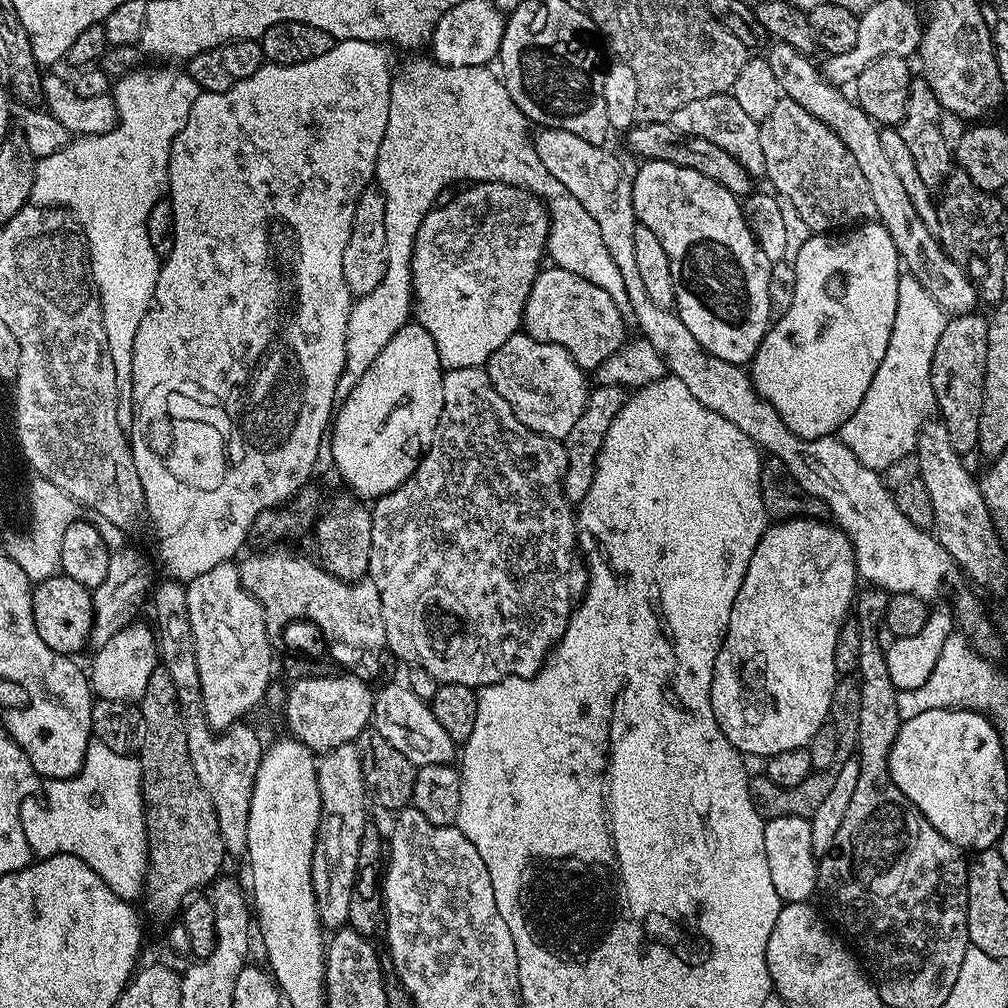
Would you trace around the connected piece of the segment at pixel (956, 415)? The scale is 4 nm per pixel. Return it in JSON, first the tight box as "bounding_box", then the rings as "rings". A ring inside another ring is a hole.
{"bounding_box":[932,311,988,454],"rings":[[[970,311],[964,316],[952,316],[945,323],[932,363],[932,385],[938,416],[950,434],[950,443],[954,450],[961,454],[975,453],[980,442],[978,426],[982,418],[984,397],[988,320],[976,315],[975,311]]]}

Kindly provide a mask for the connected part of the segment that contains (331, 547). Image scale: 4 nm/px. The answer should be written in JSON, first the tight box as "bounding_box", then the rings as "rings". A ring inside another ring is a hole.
{"bounding_box":[314,495,372,582],"rings":[[[351,495],[348,496],[338,497],[329,508],[327,505],[321,511],[314,529],[317,552],[315,555],[318,557],[320,567],[325,568],[332,576],[340,580],[359,582],[365,579],[370,572],[372,510],[367,503]]]}

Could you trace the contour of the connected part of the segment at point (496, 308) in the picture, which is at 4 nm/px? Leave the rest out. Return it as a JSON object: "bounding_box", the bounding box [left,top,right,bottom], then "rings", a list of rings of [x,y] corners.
{"bounding_box":[412,182,550,370],"rings":[[[476,182],[465,188],[468,189],[465,192],[458,193],[453,200],[446,201],[447,199],[445,199],[443,202],[437,203],[428,211],[426,218],[422,218],[422,226],[418,226],[418,234],[414,238],[414,250],[412,251],[414,320],[415,323],[421,324],[428,331],[430,338],[434,338],[434,346],[438,350],[440,367],[445,370],[449,368],[484,368],[490,354],[494,354],[494,350],[498,350],[498,346],[502,346],[502,342],[506,342],[506,338],[510,338],[515,332],[521,331],[526,298],[530,294],[530,286],[534,282],[536,273],[542,267],[542,261],[545,259],[548,246],[550,217],[544,201],[539,196],[509,184]]]}

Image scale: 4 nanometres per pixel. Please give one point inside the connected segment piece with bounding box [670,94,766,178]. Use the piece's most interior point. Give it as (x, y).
(719, 119)

